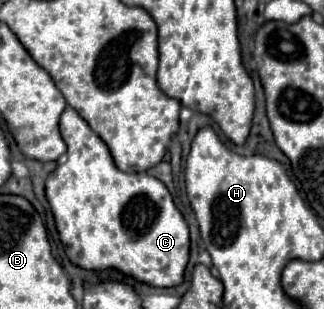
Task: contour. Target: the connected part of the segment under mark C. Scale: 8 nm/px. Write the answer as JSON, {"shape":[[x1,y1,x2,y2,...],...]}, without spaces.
{"shape":[[66,107,66,111,62,113,60,117,60,133,62,133,62,139,64,143,68,145,68,151,66,151,66,161,60,163,46,179,46,199,50,203,50,209,52,209,52,215,54,215,54,223,56,223,56,231,58,231,58,237,64,245,64,251,66,251,66,257,72,261,72,265,76,267,82,267,82,269,88,269,88,271,104,271,104,269,116,269,120,271,122,275,128,275,140,283,146,283,150,287,174,287,174,285,180,285,182,279,184,279,184,269,186,269,186,263,188,263,188,253,190,253,190,237,188,237,188,225,182,217,182,213,176,209,174,201,172,201,172,195,168,193,166,185,148,175,148,173,122,173,114,161,112,161,112,155,106,147,106,143,88,127,88,123,72,109,72,107]]}

